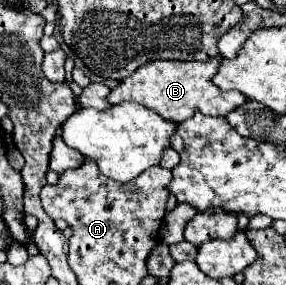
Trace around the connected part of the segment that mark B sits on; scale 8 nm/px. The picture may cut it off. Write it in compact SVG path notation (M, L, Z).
M216 56L208 62L170 62L170 60L156 60L140 66L132 76L122 80L110 94L110 104L120 104L124 100L142 104L154 112L158 112L162 118L172 122L182 122L194 116L194 112L202 112L206 116L226 116L238 104L246 102L246 96L242 92L222 92L218 86L214 86L212 78L214 72L218 72L218 64L222 62L222 56Z

